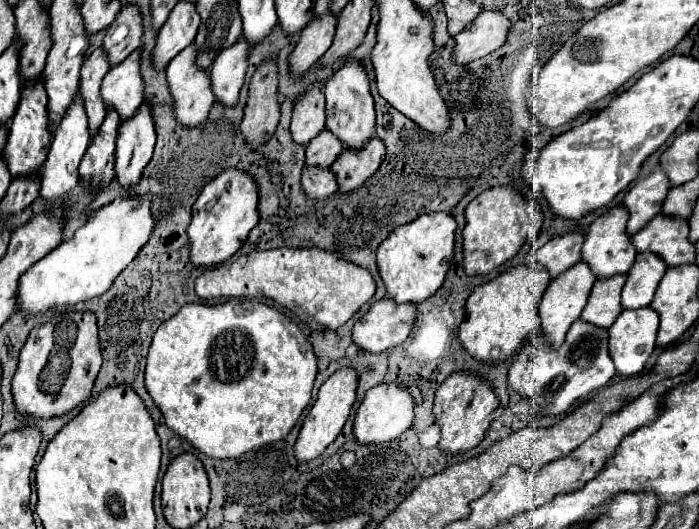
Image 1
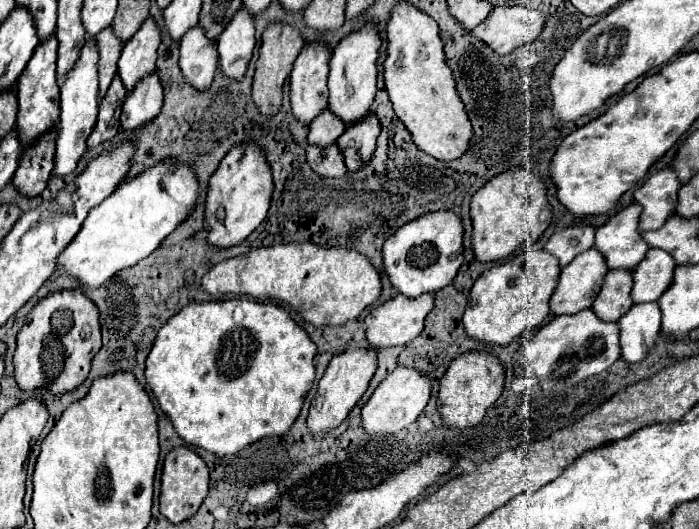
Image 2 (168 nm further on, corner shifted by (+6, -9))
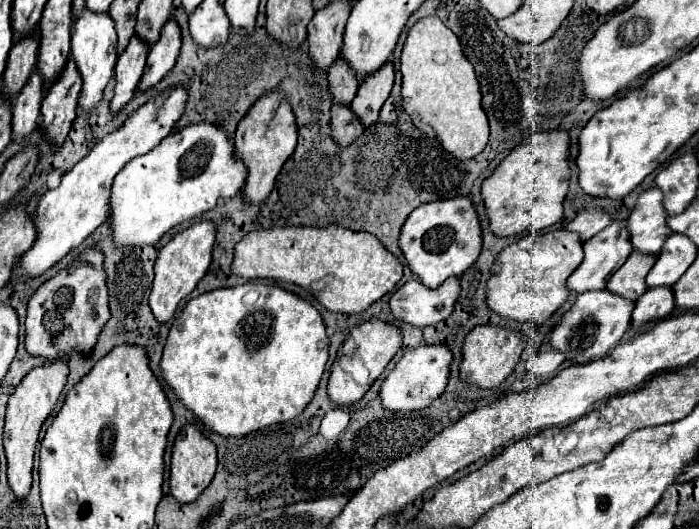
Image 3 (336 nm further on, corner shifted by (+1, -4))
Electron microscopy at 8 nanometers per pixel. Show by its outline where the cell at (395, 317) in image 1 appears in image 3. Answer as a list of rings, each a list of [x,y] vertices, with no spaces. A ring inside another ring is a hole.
[[[449,277],[437,289],[421,287],[421,283],[413,279],[391,295],[389,309],[393,319],[423,329],[451,315],[459,289],[459,277]]]

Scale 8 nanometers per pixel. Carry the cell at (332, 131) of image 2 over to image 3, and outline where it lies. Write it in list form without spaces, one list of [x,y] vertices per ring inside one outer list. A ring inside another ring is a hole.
[[[337,59],[327,73],[327,79],[329,79],[329,91],[331,91],[333,105],[353,101],[357,87],[359,87],[359,81],[353,77],[353,73],[345,61]]]

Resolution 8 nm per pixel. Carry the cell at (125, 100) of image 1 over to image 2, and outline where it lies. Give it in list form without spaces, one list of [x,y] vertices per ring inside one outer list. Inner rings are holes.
[[[148,16],[140,30],[124,44],[122,56],[118,60],[118,74],[124,80],[126,90],[132,90],[134,84],[144,78],[156,66],[156,50],[162,42],[162,34],[152,16]]]

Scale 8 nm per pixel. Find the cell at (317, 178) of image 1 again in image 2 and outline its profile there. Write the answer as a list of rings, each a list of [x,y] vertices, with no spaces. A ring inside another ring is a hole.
[[[330,144],[330,146],[308,146],[308,164],[312,164],[314,172],[320,172],[320,176],[328,176],[328,178],[340,178],[346,174],[346,164],[344,164],[344,154],[340,152],[338,144]]]

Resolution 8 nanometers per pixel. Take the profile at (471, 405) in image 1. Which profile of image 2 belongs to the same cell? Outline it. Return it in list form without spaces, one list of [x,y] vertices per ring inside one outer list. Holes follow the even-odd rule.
[[[464,352],[456,356],[446,370],[440,392],[438,392],[438,412],[444,418],[444,424],[450,424],[452,428],[466,428],[482,422],[488,408],[498,400],[498,396],[504,390],[504,366],[496,356],[490,352]]]

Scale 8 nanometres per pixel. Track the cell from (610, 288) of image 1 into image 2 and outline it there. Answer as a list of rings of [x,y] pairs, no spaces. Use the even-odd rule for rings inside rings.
[[[610,270],[598,292],[598,298],[592,304],[592,310],[600,316],[600,320],[618,320],[634,304],[630,300],[630,290],[632,270]]]

